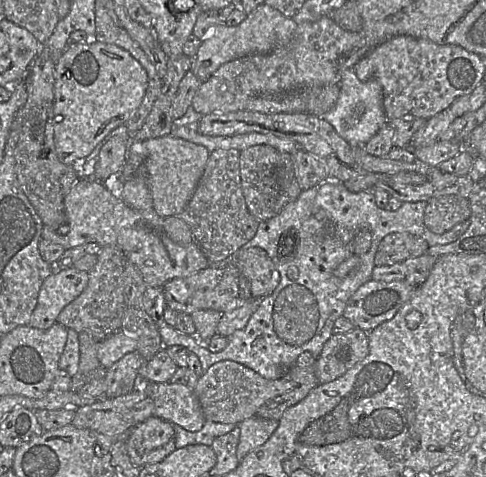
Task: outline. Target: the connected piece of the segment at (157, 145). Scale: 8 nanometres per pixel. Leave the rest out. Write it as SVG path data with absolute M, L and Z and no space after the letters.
M171 135L145 141L143 175L153 209L162 218L179 216L192 199L208 163L210 152L203 146Z

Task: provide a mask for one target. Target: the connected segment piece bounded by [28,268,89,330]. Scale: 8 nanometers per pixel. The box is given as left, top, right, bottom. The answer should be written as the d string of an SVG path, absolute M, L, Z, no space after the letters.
M73 268L51 274L40 288L28 326L41 330L52 327L61 311L85 290L88 281L88 272Z

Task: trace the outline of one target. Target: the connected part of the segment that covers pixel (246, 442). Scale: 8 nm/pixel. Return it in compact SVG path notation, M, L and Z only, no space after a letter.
M252 417L239 425L240 437L236 455L241 461L248 453L263 445L278 428L279 421Z

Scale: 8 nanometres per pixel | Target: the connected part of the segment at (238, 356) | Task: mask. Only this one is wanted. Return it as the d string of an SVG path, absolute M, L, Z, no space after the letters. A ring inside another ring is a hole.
M334 180L302 190L297 199L287 204L278 215L260 222L253 239L226 260L209 265L213 268L236 266L239 255L251 247L264 249L272 259L279 271L280 282L270 295L260 300L246 326L228 337L229 342L224 350L212 353L196 336L188 336L166 324L160 329L164 347L185 347L198 356L204 372L218 362L229 360L250 368L265 379L283 378L302 353L309 352L314 357L319 357L325 343L333 335L334 323L342 316L349 299L372 279L376 253L387 235L410 233L424 239L429 247L433 247L455 242L470 226L468 219L442 235L434 234L424 224L426 206L427 201L402 203L397 211L389 212L377 206L374 193L353 193L344 183ZM361 230L371 232L372 243L369 251L357 255L361 264L353 275L336 277L335 269L352 256L350 244Z

